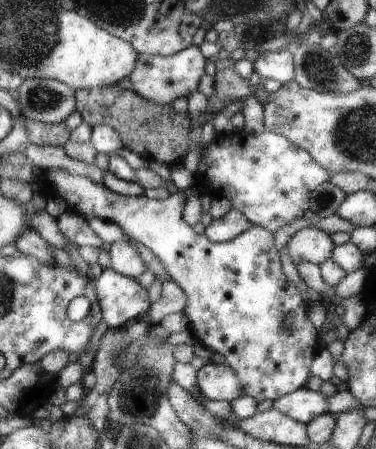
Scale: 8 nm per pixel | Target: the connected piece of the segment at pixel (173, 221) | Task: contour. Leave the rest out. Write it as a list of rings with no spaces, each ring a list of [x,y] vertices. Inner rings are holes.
[[[44,170],[48,174],[49,194],[65,200],[68,210],[80,214],[82,218],[98,217],[118,225],[136,243],[143,244],[159,258],[168,271],[168,276],[186,294],[186,308],[183,314],[188,318],[189,331],[197,344],[202,344],[213,352],[224,356],[224,363],[234,369],[243,384],[244,396],[256,402],[276,400],[290,392],[302,389],[310,376],[310,364],[316,356],[316,328],[306,316],[306,304],[298,288],[286,278],[280,256],[274,246],[274,234],[266,228],[251,226],[230,242],[210,240],[206,234],[196,234],[194,228],[183,218],[186,196],[183,191],[172,188],[172,193],[164,200],[154,200],[145,195],[122,196],[104,186],[102,181],[94,181],[88,176],[79,176],[68,170]]]

